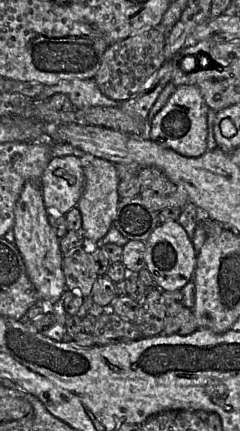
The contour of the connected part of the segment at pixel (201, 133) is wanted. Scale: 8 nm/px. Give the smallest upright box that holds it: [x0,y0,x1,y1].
[150,85,209,157]

